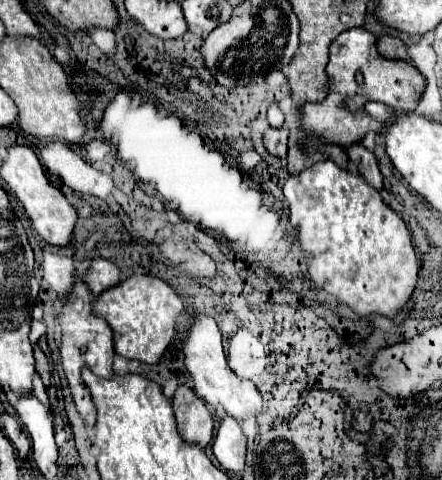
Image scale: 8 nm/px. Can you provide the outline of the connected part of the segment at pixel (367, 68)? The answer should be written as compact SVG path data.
M365 28L345 30L333 40L327 74L331 78L329 96L323 102L303 104L299 126L317 142L339 144L341 148L359 142L367 132L379 130L377 120L361 114L365 102L375 100L395 110L415 110L425 90L425 76L407 62L381 58L375 48L375 36Z

